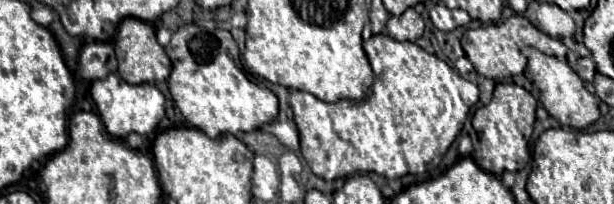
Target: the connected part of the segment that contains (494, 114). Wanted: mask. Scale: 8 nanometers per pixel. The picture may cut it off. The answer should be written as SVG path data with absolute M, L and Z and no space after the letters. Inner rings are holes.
M513 82L497 84L491 102L487 106L481 106L473 114L473 129L469 133L474 148L474 160L483 170L501 176L505 170L517 172L527 166L531 159L529 146L533 122L536 120L536 107L537 100L525 88Z

